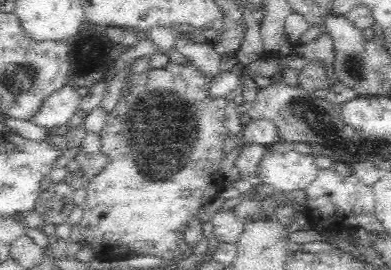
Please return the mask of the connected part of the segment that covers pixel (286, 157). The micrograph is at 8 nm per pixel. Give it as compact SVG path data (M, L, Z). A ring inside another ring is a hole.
M283 147L279 153L266 154L257 170L257 180L276 191L306 190L313 184L321 169L315 163L317 156L299 154L291 147Z

